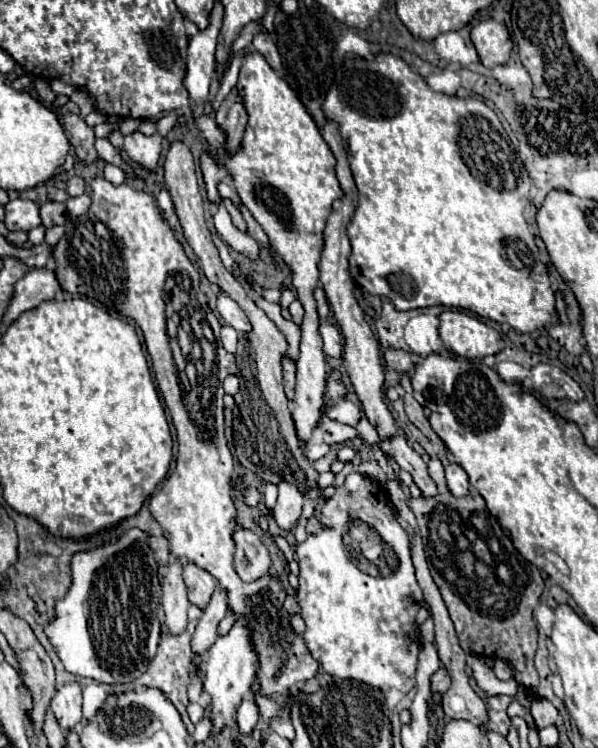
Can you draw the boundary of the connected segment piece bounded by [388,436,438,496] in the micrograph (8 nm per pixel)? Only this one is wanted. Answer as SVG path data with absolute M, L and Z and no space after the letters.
M396 436L396 440L392 440L392 444L388 444L388 448L392 448L392 456L396 456L398 466L412 474L416 486L422 490L422 496L436 496L438 494L434 480L428 476L426 462L408 444L408 440L404 436Z

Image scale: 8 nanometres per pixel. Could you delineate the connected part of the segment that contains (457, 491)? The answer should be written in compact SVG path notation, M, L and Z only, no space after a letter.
M448 464L446 466L446 480L448 480L448 490L454 496L466 496L470 482L468 482L468 474L464 472L464 468L460 464Z

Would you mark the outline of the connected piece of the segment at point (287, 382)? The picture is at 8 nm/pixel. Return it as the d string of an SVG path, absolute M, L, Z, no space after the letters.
M282 358L282 376L284 376L284 388L286 388L286 396L292 400L292 392L294 392L294 380L296 380L296 362L292 362L290 358Z

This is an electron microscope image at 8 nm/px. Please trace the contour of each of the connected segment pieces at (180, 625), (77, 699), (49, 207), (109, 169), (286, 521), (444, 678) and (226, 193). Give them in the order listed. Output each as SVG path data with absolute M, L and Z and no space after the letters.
M172 558L168 570L162 576L162 606L164 606L164 628L170 634L182 634L186 630L188 618L188 598L186 586L182 580L182 564L180 560Z
M74 682L58 688L50 702L50 710L64 732L74 730L82 722L82 686Z
M48 200L44 206L40 206L40 216L42 216L42 224L46 228L56 226L56 224L64 224L64 220L66 220L66 204Z
M105 163L104 177L114 185L119 185L125 182L125 173L117 166L112 166L112 163Z
M280 484L278 486L278 502L274 508L274 520L282 530L294 530L298 518L302 516L304 496L292 488L292 484Z
M444 666L432 674L432 692L446 692L450 688L450 676Z
M224 180L218 185L218 191L223 199L229 198L234 202L234 204L241 203L239 196L237 195L236 191L228 180Z

